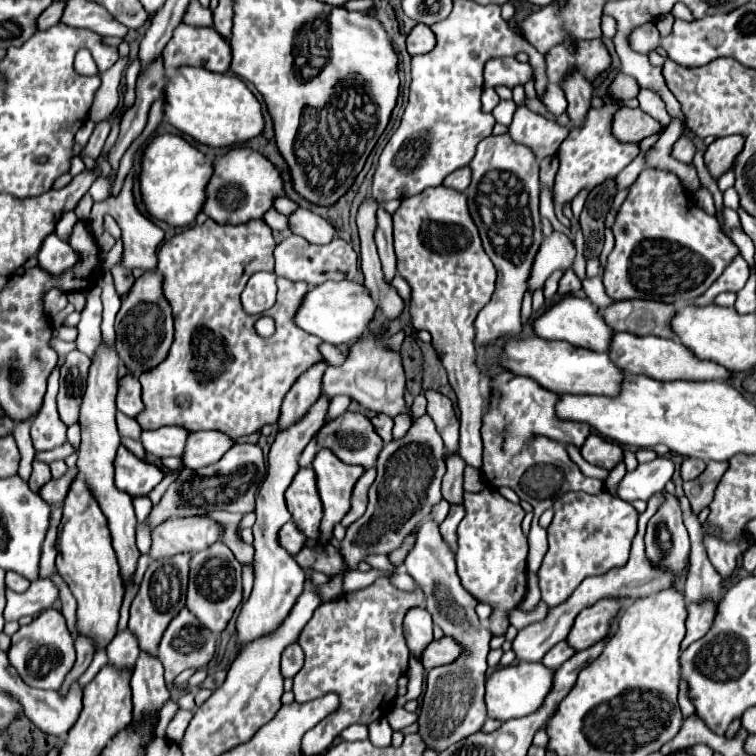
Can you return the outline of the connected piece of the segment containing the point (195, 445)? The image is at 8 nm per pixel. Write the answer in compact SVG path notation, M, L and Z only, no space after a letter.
M197 431L189 433L187 445L181 459L181 471L183 469L199 469L207 467L211 463L217 463L219 457L227 451L227 447L233 447L233 439L225 437L223 433L215 431Z

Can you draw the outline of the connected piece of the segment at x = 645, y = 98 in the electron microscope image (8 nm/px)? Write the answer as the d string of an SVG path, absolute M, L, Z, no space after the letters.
M639 89L639 95L637 95L637 99L639 99L639 107L647 113L647 115L651 115L653 119L657 119L661 125L667 125L669 123L669 113L667 113L667 109L665 109L665 101L659 97L659 93L655 93L653 89Z

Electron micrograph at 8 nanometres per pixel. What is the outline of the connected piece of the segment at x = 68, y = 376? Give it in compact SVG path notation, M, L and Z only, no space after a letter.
M75 349L67 355L67 361L61 367L57 409L65 425L73 425L79 419L79 401L83 397L89 365L91 365L91 359L85 353Z

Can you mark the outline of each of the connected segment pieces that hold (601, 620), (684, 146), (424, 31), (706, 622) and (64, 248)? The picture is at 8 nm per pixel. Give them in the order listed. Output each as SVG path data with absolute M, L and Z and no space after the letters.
M605 597L605 599L597 601L595 605L583 609L575 619L571 633L567 635L569 645L575 651L581 651L581 649L589 649L595 643L603 641L609 635L611 621L621 611L621 605L623 605L623 599Z
M681 135L679 141L673 145L673 157L683 163L693 163L693 155L695 155L693 143L685 135Z
M423 23L415 25L413 31L407 37L407 51L409 55L421 55L421 53L429 53L435 47L435 35L431 33L431 29Z
M703 603L703 605L689 605L689 617L687 617L687 633L681 641L681 651L685 651L693 641L701 639L713 621L717 605L715 603Z
M55 233L45 239L39 255L39 267L47 271L49 275L63 275L67 269L75 267L79 261L79 255L73 251L69 243L63 243Z

